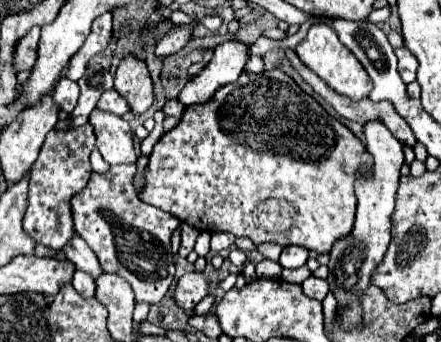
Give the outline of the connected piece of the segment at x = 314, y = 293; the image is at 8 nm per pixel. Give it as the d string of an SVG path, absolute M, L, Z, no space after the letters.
M311 275L309 279L303 281L303 293L305 293L307 297L311 297L311 299L323 301L325 295L327 295L327 291L329 291L329 285L327 285L325 279L317 279L317 277Z

